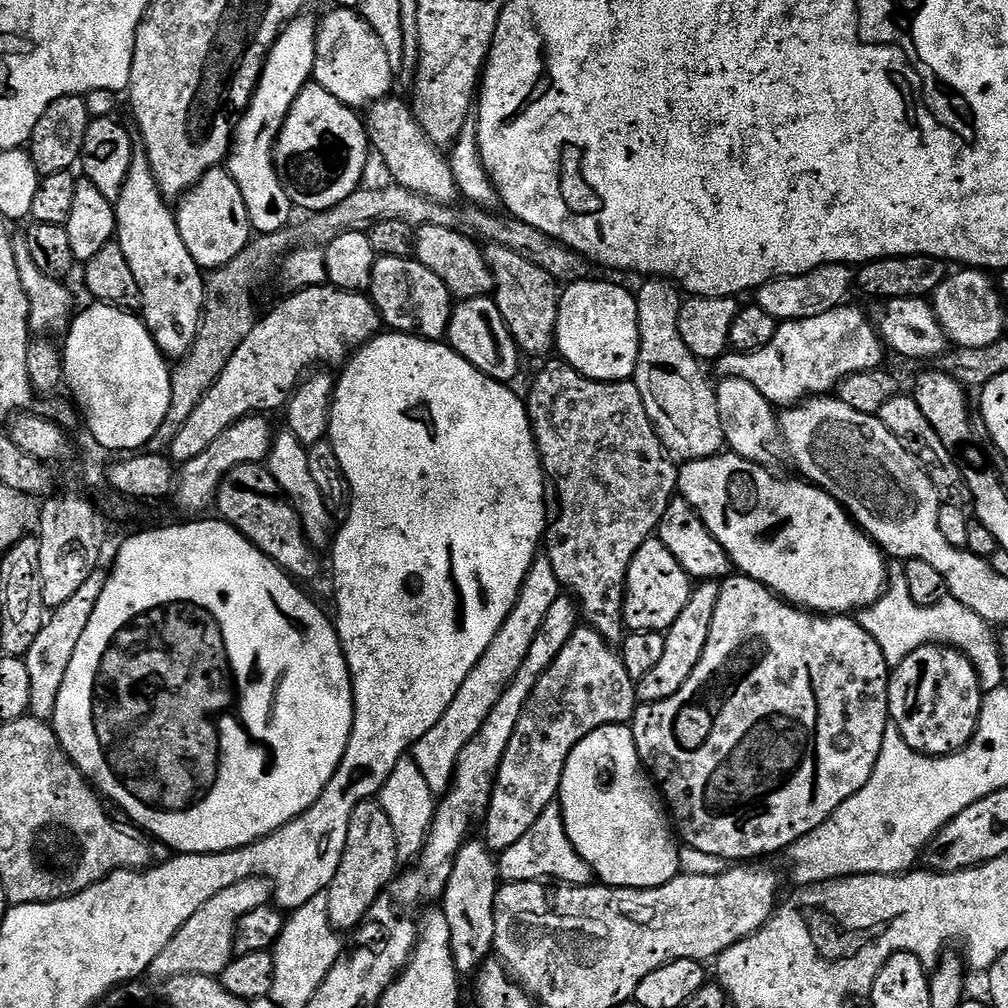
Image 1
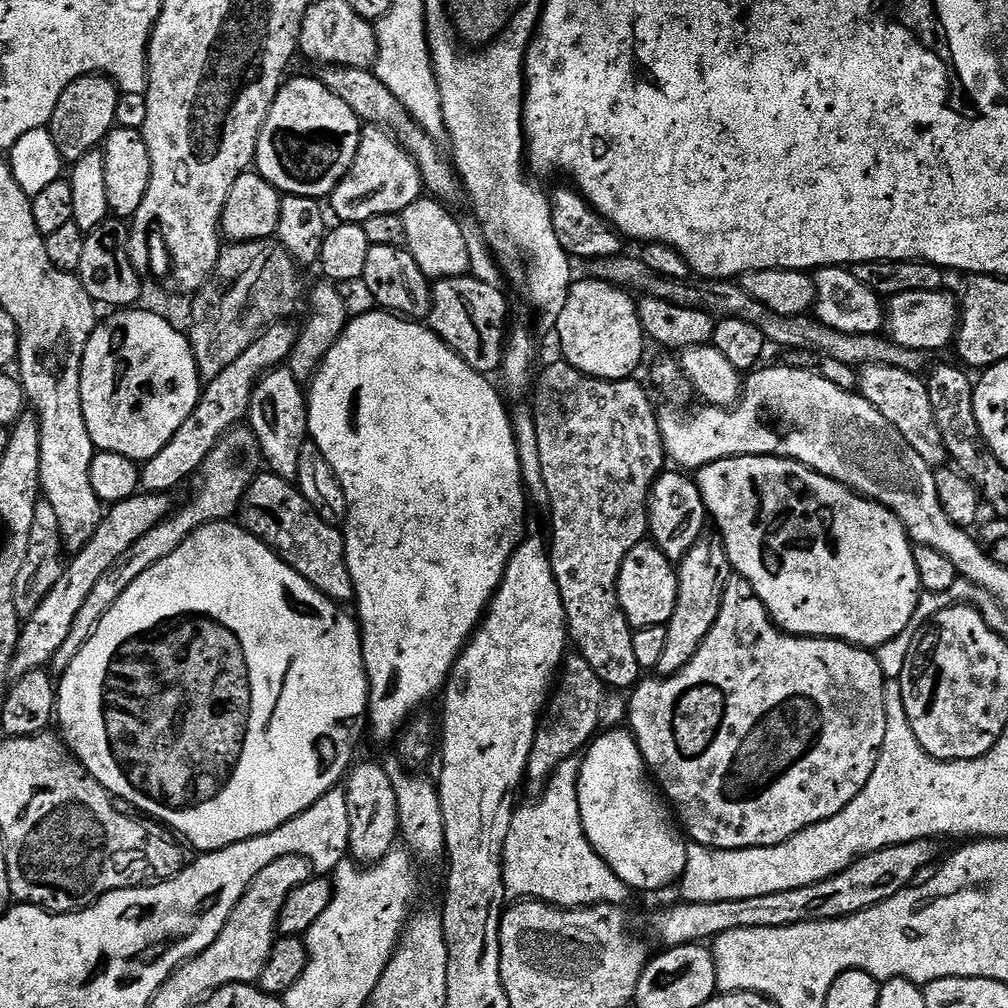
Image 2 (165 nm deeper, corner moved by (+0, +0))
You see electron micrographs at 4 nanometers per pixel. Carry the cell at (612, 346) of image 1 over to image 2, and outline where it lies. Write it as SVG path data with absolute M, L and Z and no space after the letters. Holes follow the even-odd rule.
M591 278L577 279L572 285L570 294L566 298L566 310L558 318L554 335L560 339L563 359L567 360L585 376L593 376L595 380L626 380L640 364L644 356L646 337L644 328L640 324L640 313L635 299L631 300L629 293L623 288L615 288L601 280Z

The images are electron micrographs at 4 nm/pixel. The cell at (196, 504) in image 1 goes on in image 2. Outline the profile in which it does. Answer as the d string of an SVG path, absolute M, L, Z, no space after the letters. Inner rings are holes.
M144 492L113 504L105 511L98 530L94 530L94 538L90 538L90 542L86 542L86 546L82 546L82 550L65 563L64 572L58 582L54 582L54 590L50 590L42 606L38 606L38 610L34 610L34 614L21 623L16 656L8 670L9 677L15 678L28 674L30 670L51 665L58 646L62 646L70 626L74 624L74 618L78 616L78 610L86 602L90 590L94 590L94 582L98 582L98 578L102 578L102 574L106 574L106 570L110 570L110 566L114 566L114 562L118 562L118 558L122 558L122 554L126 554L126 550L130 550L138 538L142 538L142 534L154 530L154 526L168 519L168 499L163 492Z

